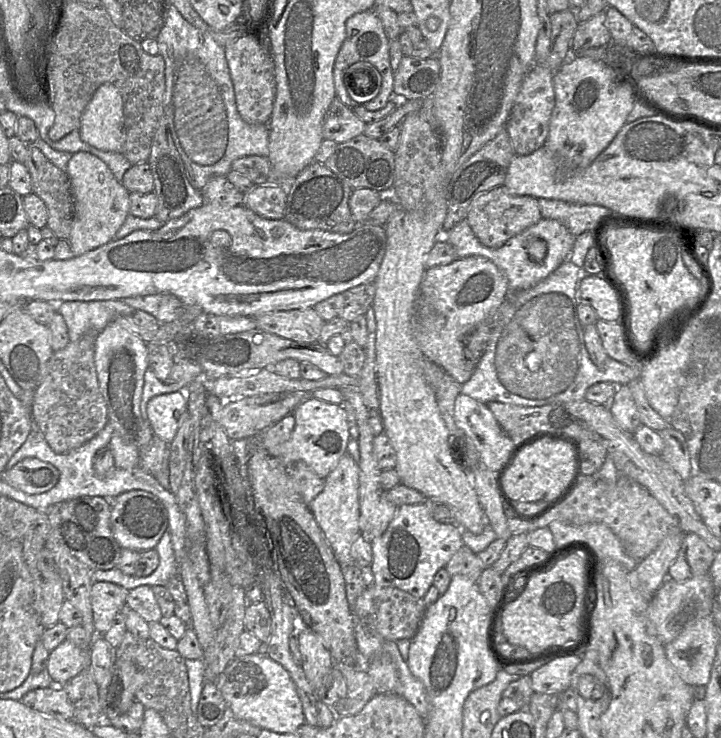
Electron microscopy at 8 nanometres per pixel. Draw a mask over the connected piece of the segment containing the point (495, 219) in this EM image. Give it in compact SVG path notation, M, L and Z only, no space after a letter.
M505 186L479 193L469 206L467 222L479 241L491 249L502 247L510 238L542 219L538 201L531 196L511 194Z

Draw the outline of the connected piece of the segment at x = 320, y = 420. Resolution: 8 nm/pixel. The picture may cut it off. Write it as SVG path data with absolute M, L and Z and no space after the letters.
M309 396L299 403L291 414L295 418L292 434L288 441L280 445L280 456L276 458L284 464L303 462L319 477L325 478L347 453L350 435L345 410L341 405Z

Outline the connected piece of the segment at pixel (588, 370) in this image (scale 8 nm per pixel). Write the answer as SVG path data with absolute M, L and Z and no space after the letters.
M565 260L556 270L554 270L549 276L544 280L540 281L536 285L524 289L521 291L514 291L515 294L510 296L505 296L505 300L499 307L499 309L492 314L494 320L492 322L492 334L490 339L490 344L487 350L483 354L479 363L476 365L473 374L468 381L461 384L461 394L469 396L475 400L482 403L487 402L500 402L504 404L512 404L518 406L544 406L552 403L562 403L562 402L573 402L585 399L585 393L589 386L599 383L599 382L612 382L615 384L627 384L633 380L637 380L640 377L640 371L633 369L632 367L618 362L611 357L607 357L607 360L603 368L598 368L590 359L588 351L584 342L584 330L578 318L577 311L577 288L580 280L582 279L582 269L576 266L569 260Z

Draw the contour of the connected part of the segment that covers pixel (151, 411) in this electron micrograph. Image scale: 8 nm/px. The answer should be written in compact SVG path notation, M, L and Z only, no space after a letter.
M175 391L152 397L147 403L147 417L154 436L168 444L178 430L178 420L187 410L185 391Z

